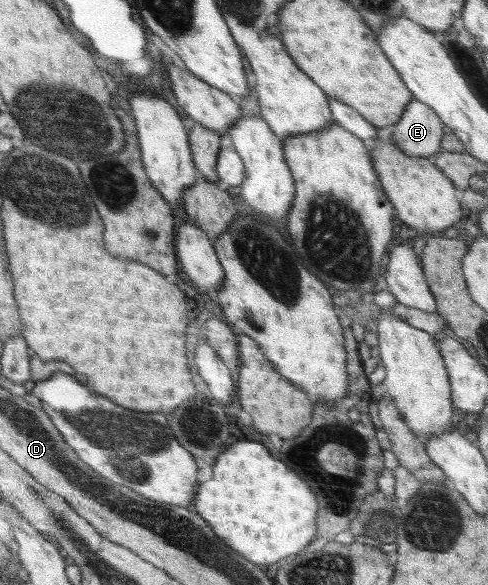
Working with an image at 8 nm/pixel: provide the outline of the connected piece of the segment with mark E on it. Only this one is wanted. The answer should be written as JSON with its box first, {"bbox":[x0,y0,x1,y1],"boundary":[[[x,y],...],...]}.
{"bbox":[391,100,444,159],"boundary":[[[411,100],[394,126],[391,140],[406,156],[430,159],[441,150],[444,123],[422,101]]]}

